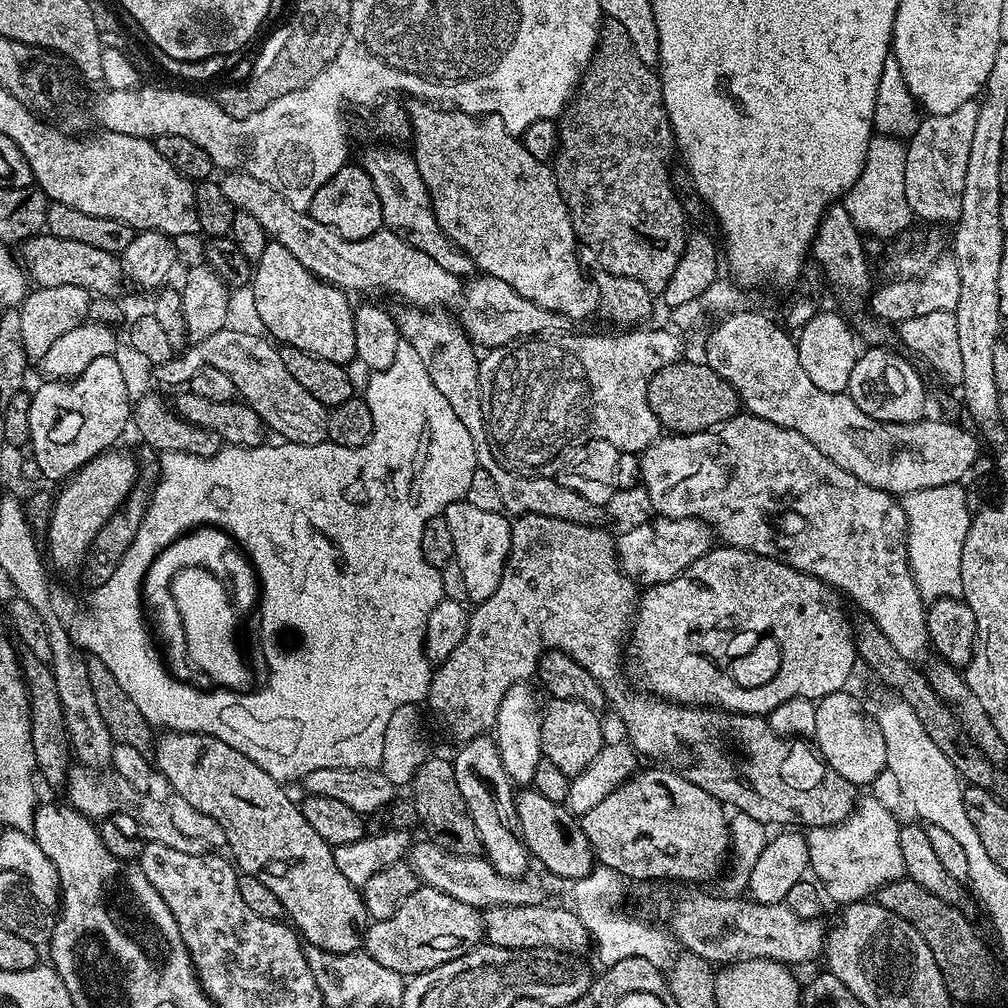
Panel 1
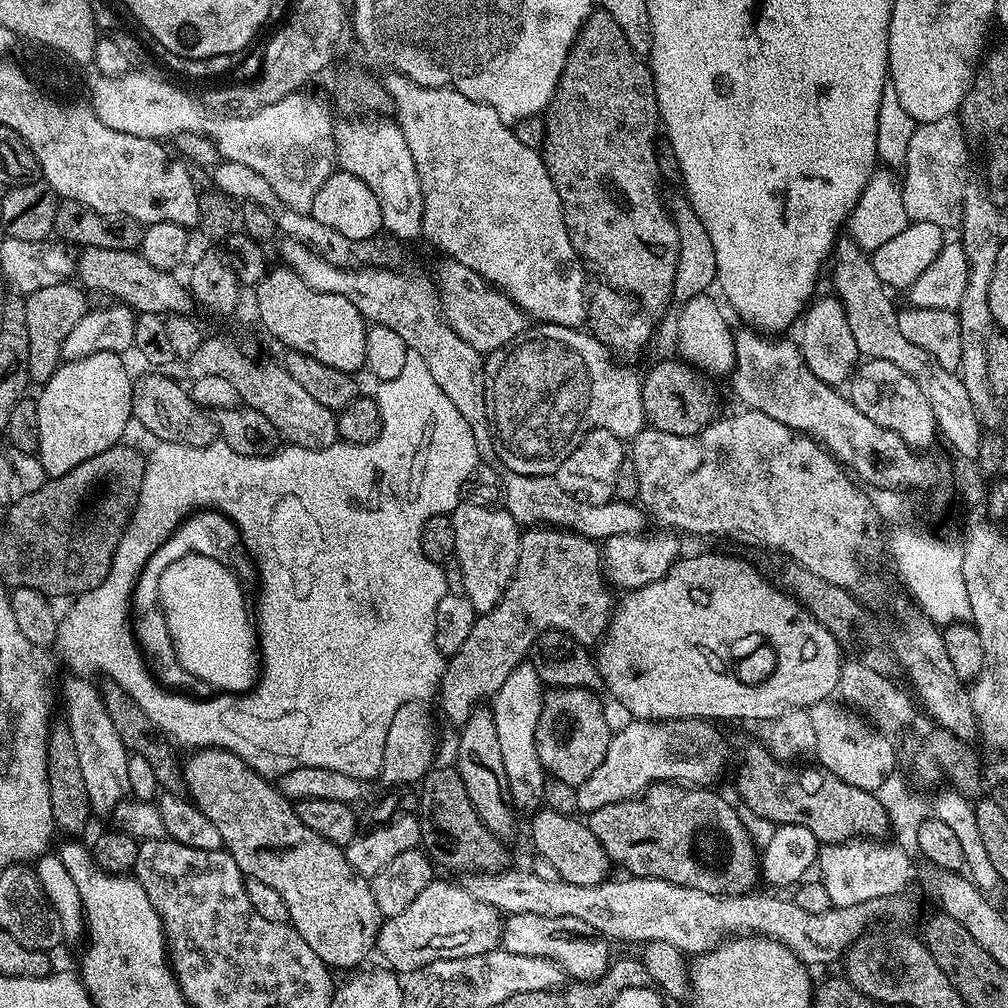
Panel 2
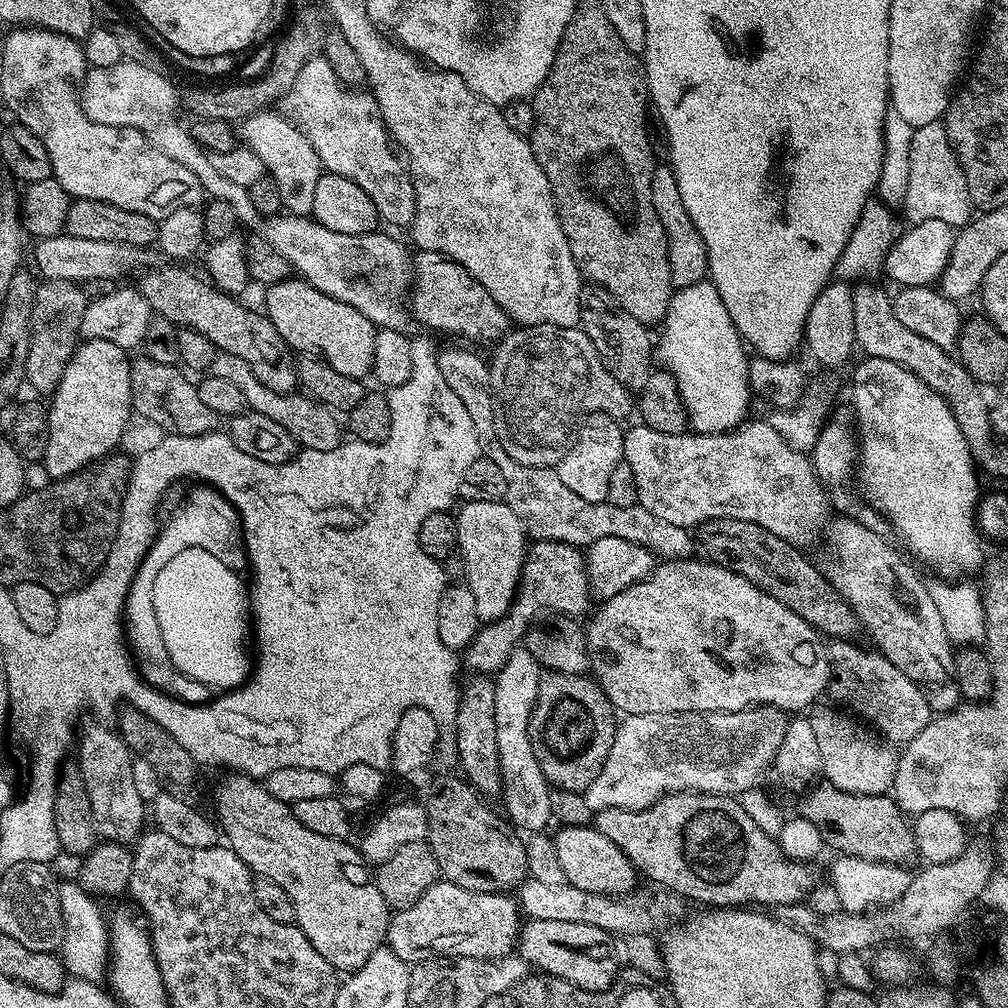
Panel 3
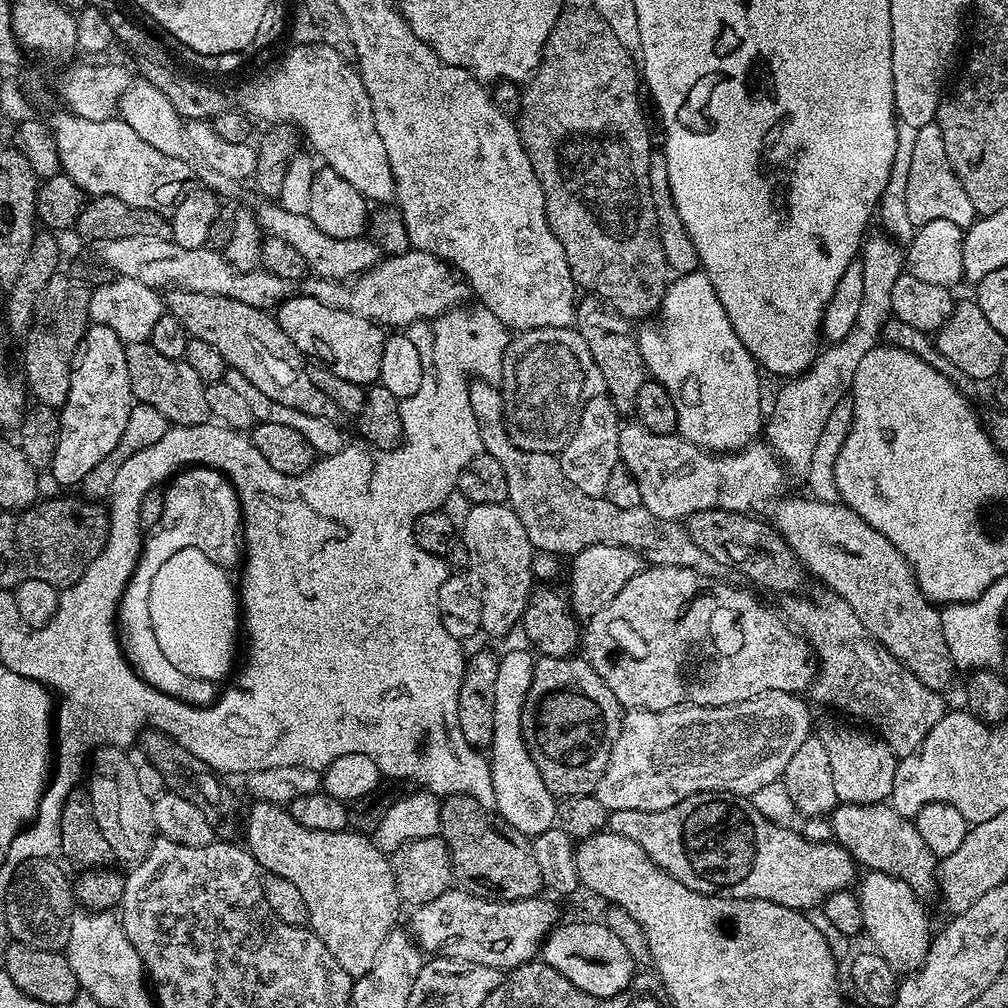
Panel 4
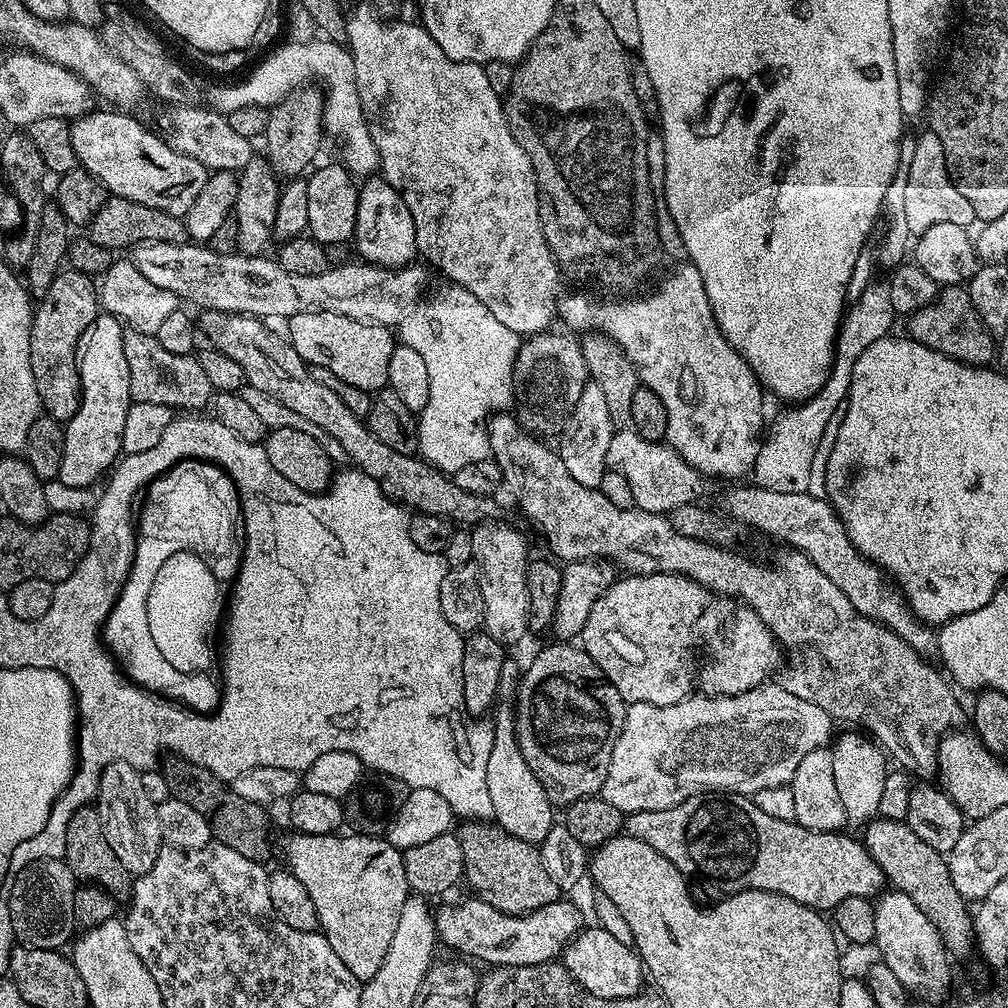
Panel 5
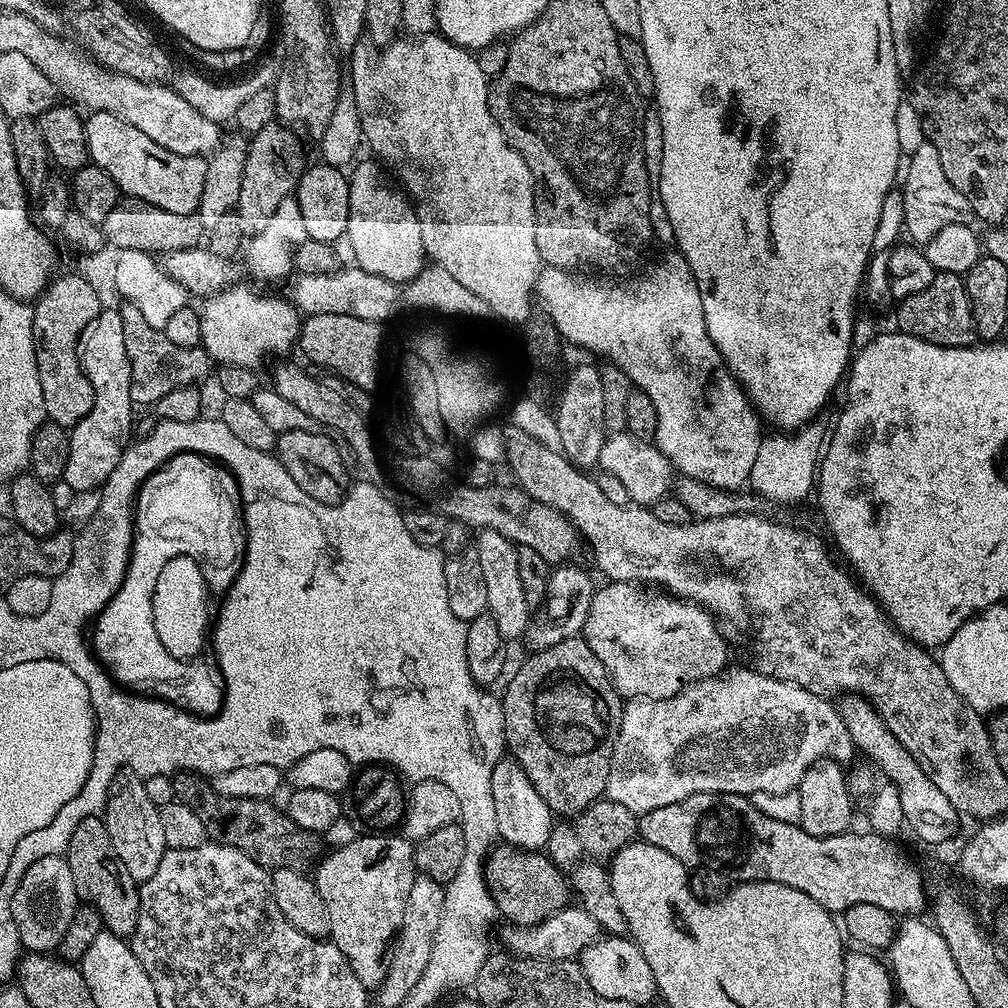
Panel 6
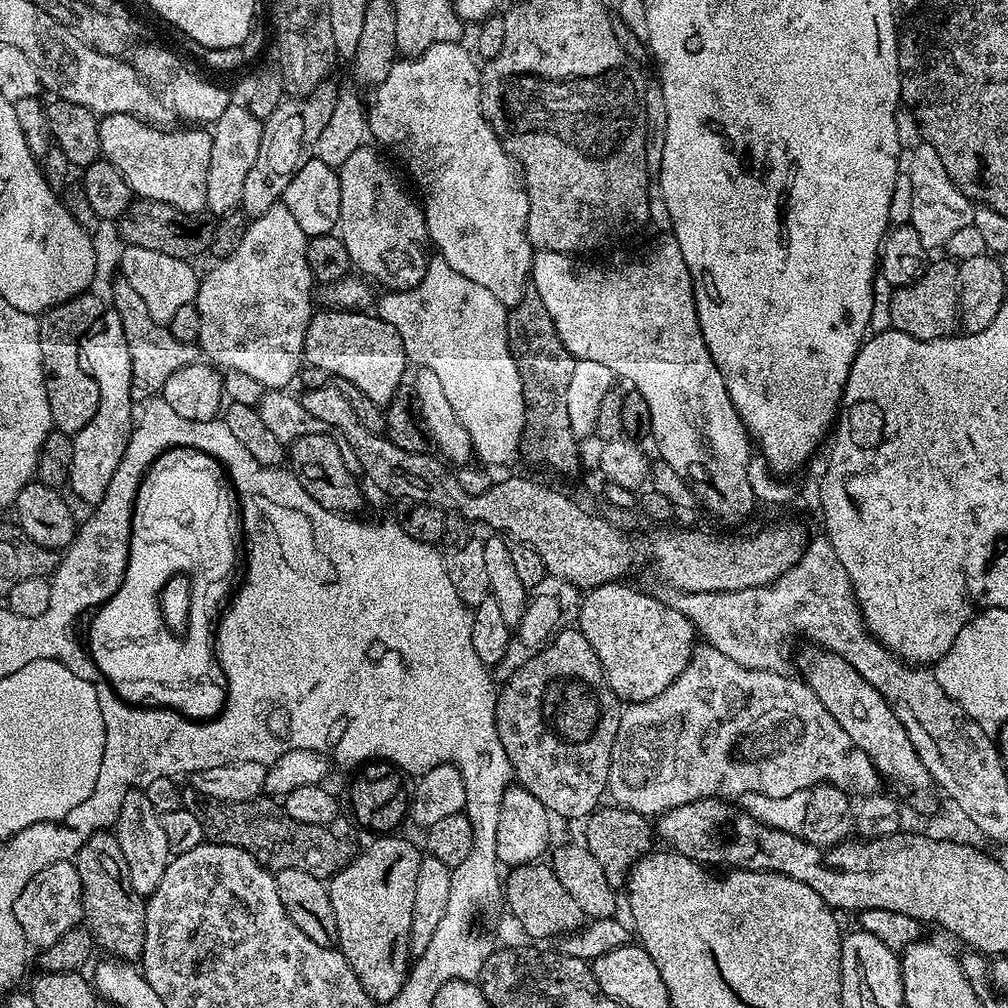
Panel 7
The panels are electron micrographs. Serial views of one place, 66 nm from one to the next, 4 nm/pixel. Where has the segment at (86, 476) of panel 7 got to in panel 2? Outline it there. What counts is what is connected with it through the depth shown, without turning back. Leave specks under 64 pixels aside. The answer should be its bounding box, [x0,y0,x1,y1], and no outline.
[35,352,132,477]

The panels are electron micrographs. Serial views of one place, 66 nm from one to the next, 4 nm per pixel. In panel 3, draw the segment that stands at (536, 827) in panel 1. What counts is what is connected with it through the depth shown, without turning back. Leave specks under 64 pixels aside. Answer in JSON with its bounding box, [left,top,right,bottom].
[552,824,638,896]

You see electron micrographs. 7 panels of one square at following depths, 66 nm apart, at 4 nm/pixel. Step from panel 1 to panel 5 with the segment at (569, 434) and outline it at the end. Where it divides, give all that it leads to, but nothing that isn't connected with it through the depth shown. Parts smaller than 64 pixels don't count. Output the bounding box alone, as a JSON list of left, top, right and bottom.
[512,331,589,438]

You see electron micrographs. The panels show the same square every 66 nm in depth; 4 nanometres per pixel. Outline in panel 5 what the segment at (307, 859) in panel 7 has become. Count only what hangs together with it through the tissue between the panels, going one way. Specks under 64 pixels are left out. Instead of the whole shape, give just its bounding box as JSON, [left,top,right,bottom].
[162,755,268,861]

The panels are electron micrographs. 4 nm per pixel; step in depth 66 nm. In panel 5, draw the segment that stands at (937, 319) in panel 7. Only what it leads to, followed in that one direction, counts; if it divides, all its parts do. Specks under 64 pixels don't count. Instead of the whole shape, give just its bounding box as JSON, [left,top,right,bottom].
[907,286,998,366]

